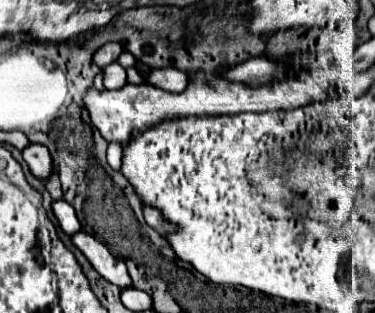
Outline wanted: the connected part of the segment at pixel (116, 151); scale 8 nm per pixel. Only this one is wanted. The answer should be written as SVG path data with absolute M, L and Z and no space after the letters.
M111 142L108 144L106 152L107 162L115 171L119 171L121 169L122 151L123 150L120 144L116 142Z

